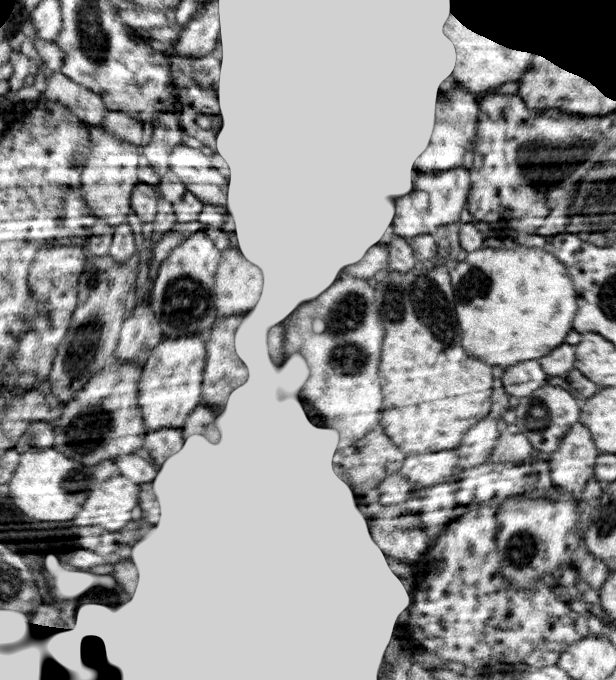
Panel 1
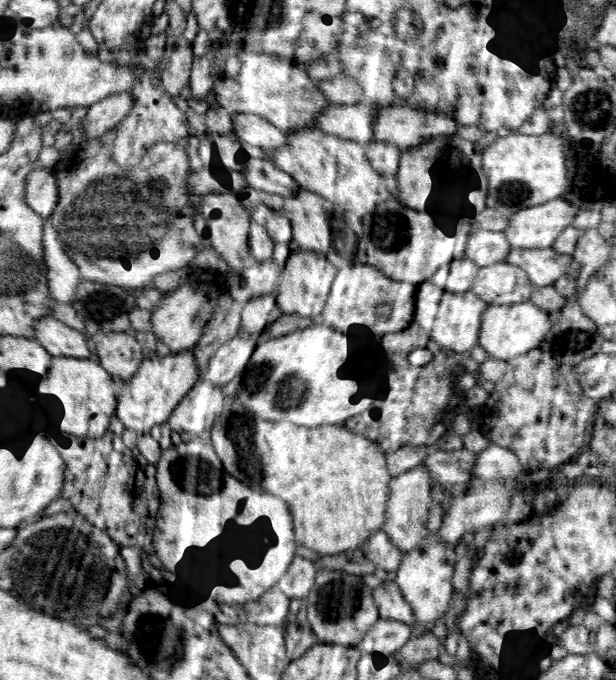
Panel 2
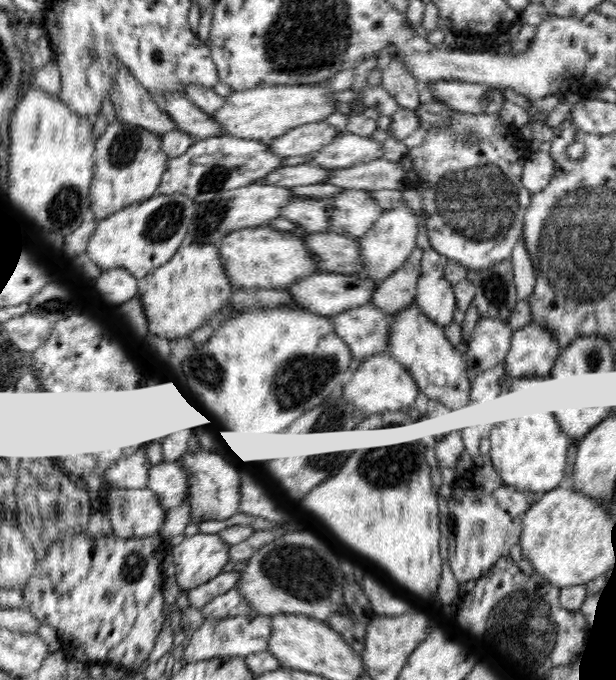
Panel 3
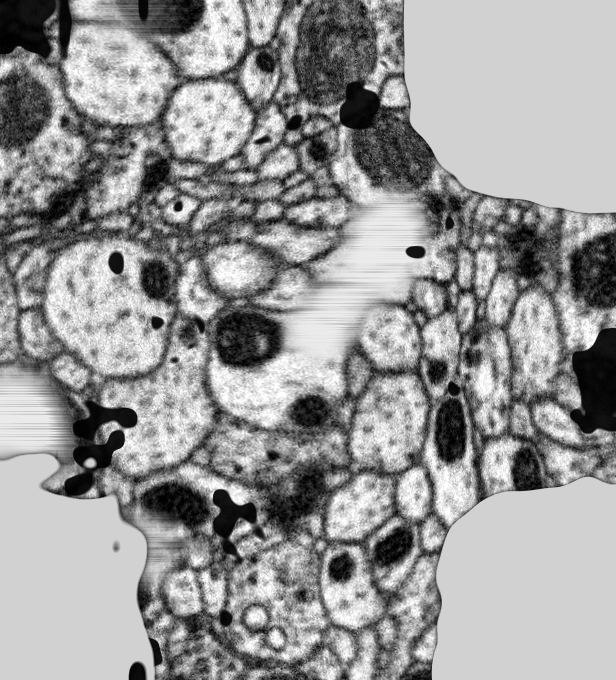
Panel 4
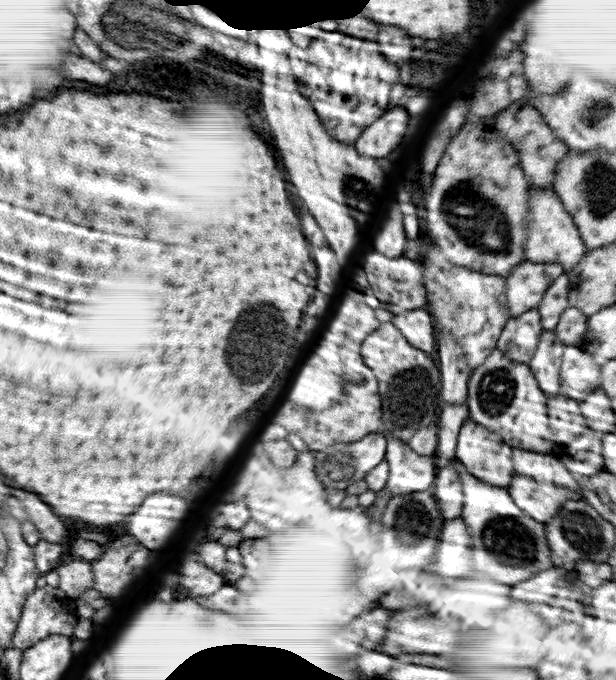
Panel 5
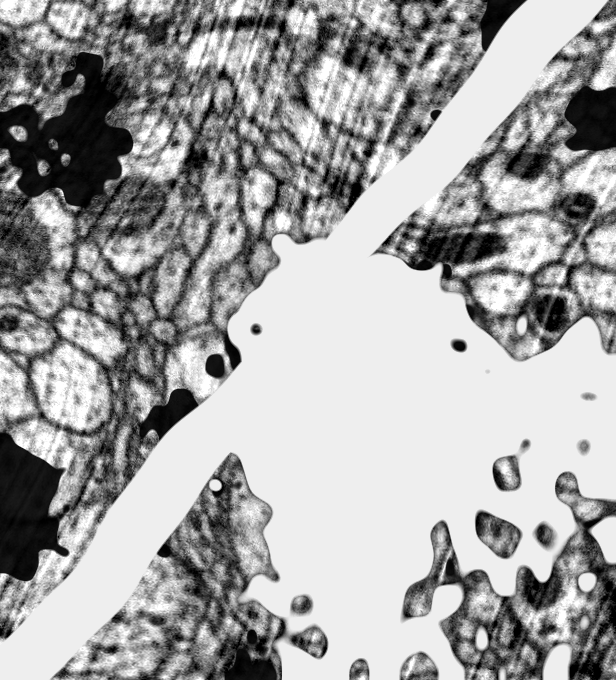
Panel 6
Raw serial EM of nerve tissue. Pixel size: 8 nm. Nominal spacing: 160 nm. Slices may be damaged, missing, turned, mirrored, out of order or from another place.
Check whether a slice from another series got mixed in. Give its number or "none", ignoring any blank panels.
5

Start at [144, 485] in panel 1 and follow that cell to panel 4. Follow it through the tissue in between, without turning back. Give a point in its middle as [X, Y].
[417, 604]

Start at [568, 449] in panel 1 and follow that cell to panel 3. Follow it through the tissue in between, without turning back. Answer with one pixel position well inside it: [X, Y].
[229, 603]

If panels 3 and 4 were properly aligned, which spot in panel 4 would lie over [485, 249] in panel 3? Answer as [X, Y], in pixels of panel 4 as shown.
[347, 149]

